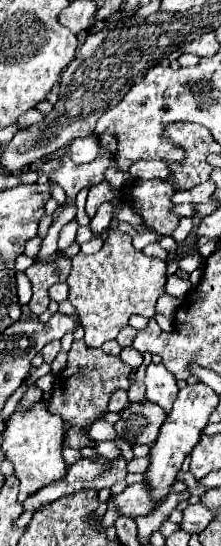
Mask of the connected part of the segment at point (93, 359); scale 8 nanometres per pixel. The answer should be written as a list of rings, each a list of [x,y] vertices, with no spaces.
[[[84,341],[72,343],[72,349],[68,351],[68,365],[60,375],[56,375],[54,387],[52,387],[52,399],[48,403],[50,413],[60,415],[64,421],[68,421],[72,425],[68,431],[66,445],[70,445],[74,449],[94,445],[94,441],[90,437],[80,437],[80,429],[88,427],[104,411],[108,411],[106,405],[108,405],[112,391],[128,389],[130,371],[132,369],[120,357],[106,355],[102,349],[90,349],[84,345]]]

